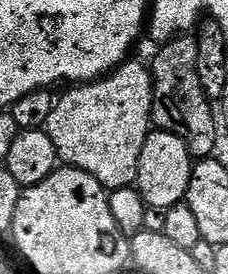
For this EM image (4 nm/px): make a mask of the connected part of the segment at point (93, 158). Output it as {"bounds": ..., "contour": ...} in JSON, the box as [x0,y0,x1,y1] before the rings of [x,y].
{"bounds":[45,60,154,191],"contour":[[[127,60],[122,65],[117,66],[115,70],[111,70],[105,78],[100,78],[96,82],[89,84],[78,84],[70,90],[66,95],[59,97],[52,108],[52,116],[48,116],[45,124],[45,131],[48,136],[52,136],[52,144],[56,144],[56,152],[58,160],[62,166],[71,166],[80,172],[88,172],[88,176],[96,176],[96,180],[100,180],[100,184],[106,187],[107,191],[124,189],[133,187],[138,180],[138,169],[140,168],[140,152],[144,152],[144,140],[148,140],[152,129],[152,104],[154,103],[154,76],[149,65],[146,66],[142,62],[134,62],[135,60]]]}

